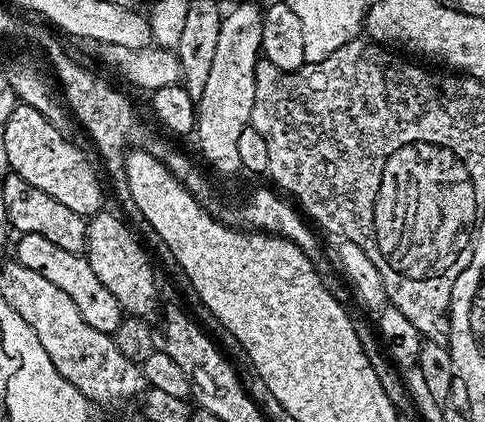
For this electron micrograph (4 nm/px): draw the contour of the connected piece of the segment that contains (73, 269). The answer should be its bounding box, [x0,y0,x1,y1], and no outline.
[16,235,123,333]

